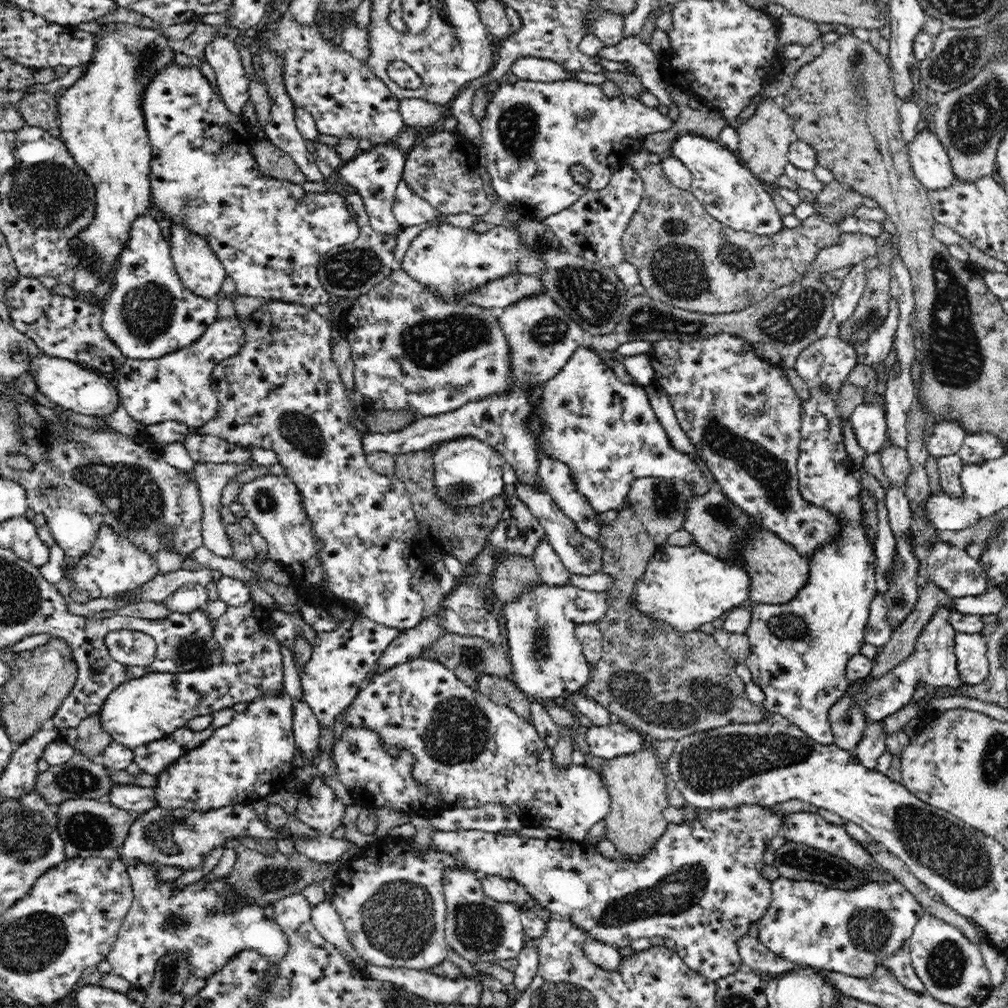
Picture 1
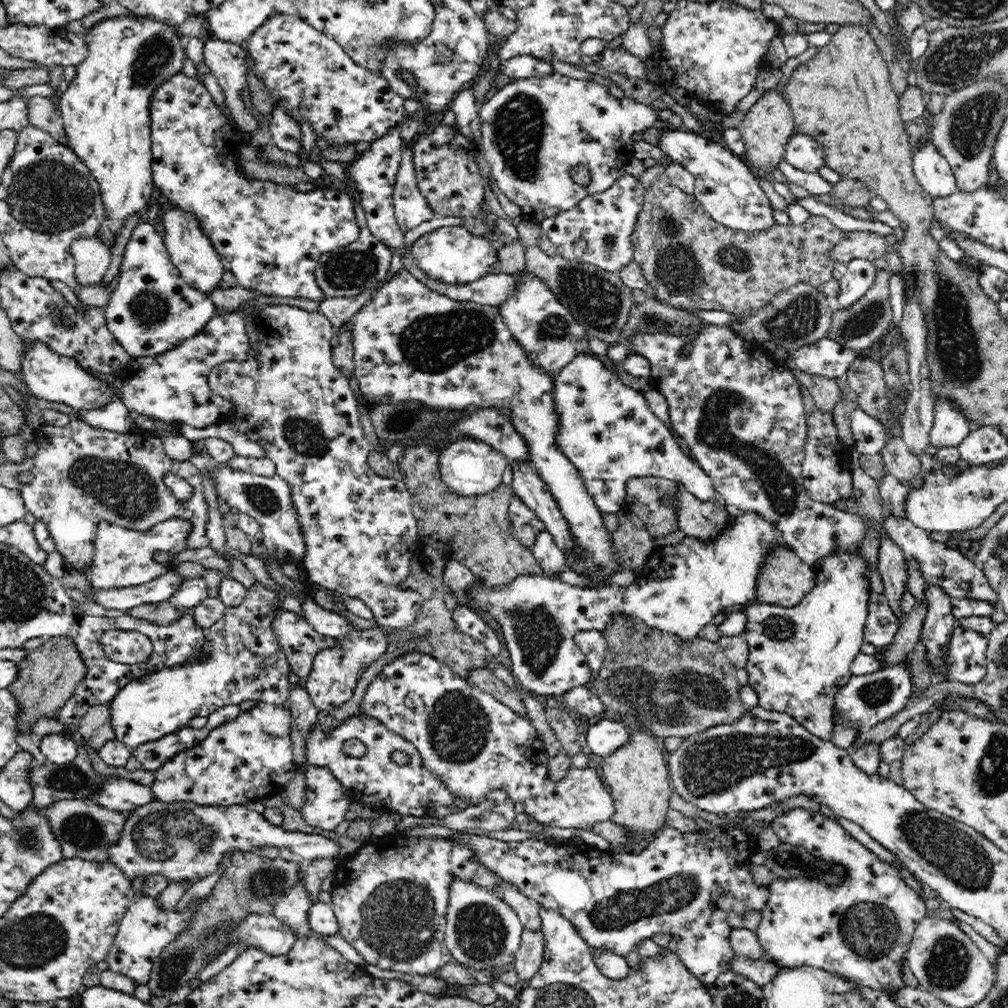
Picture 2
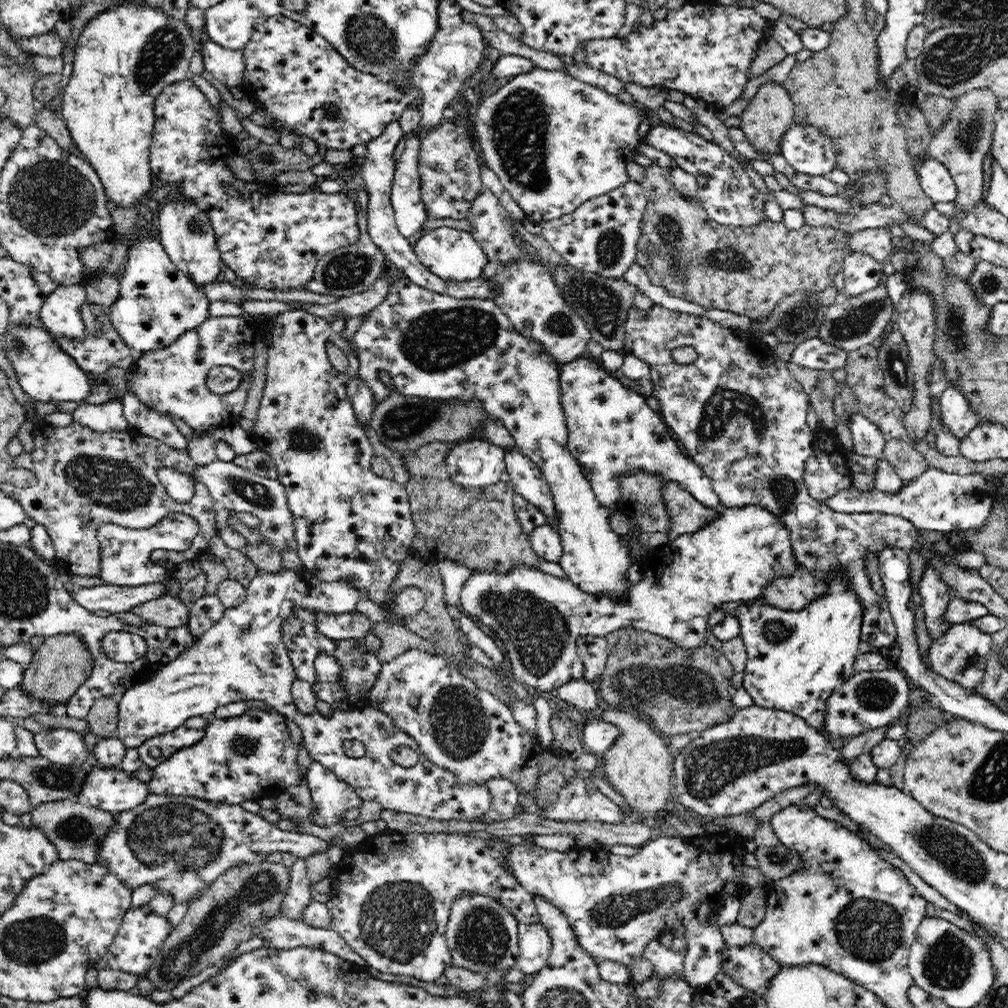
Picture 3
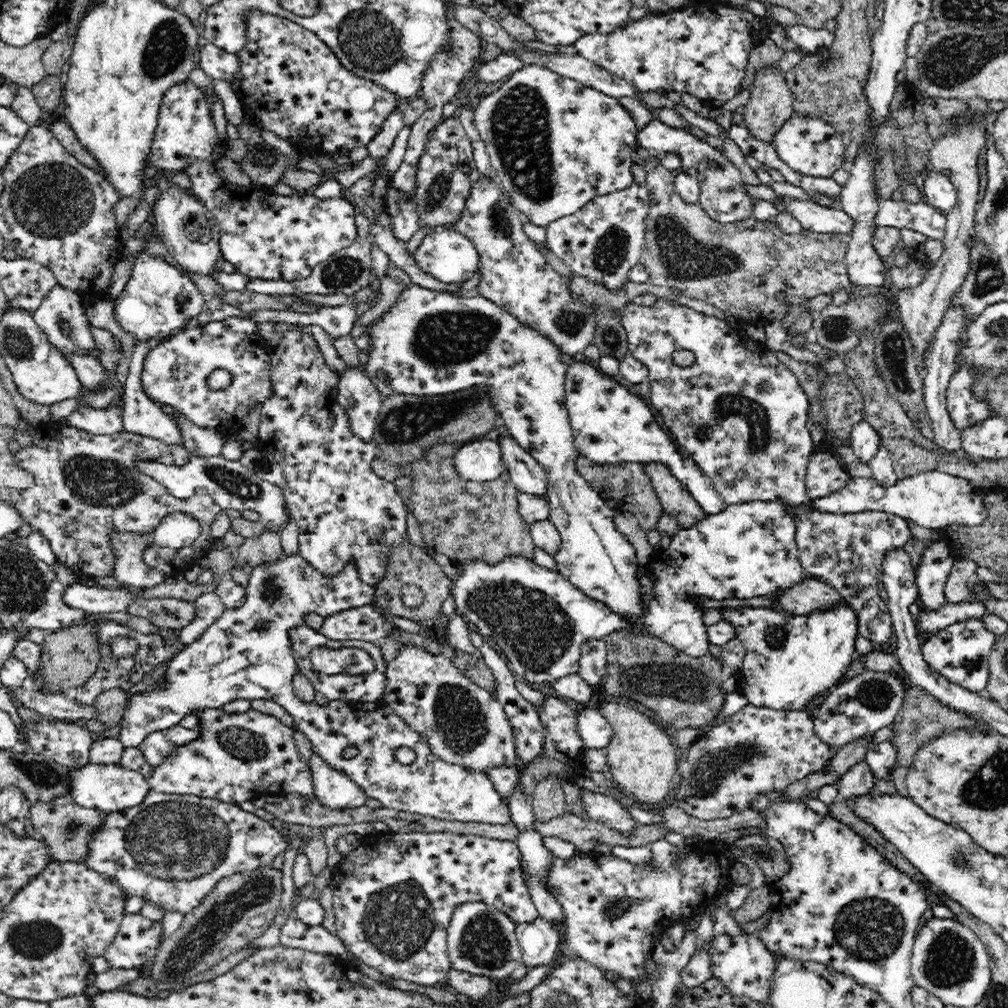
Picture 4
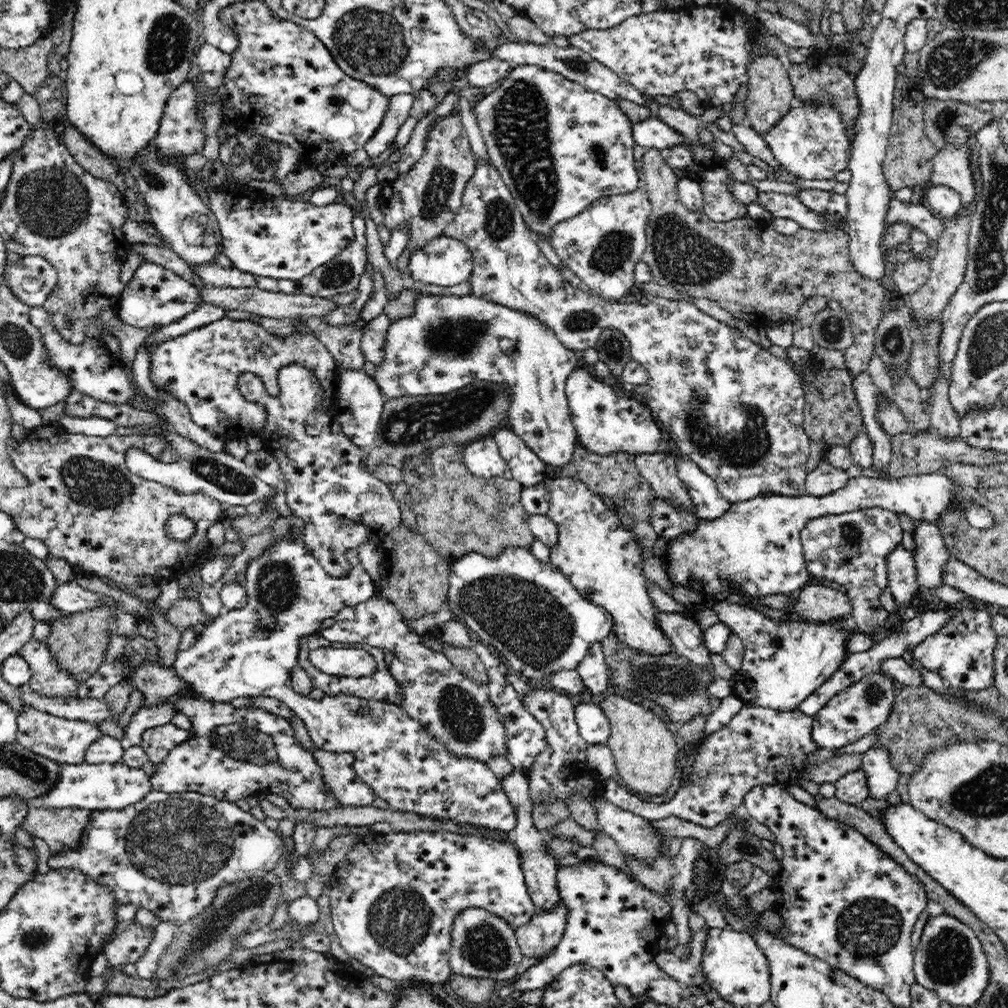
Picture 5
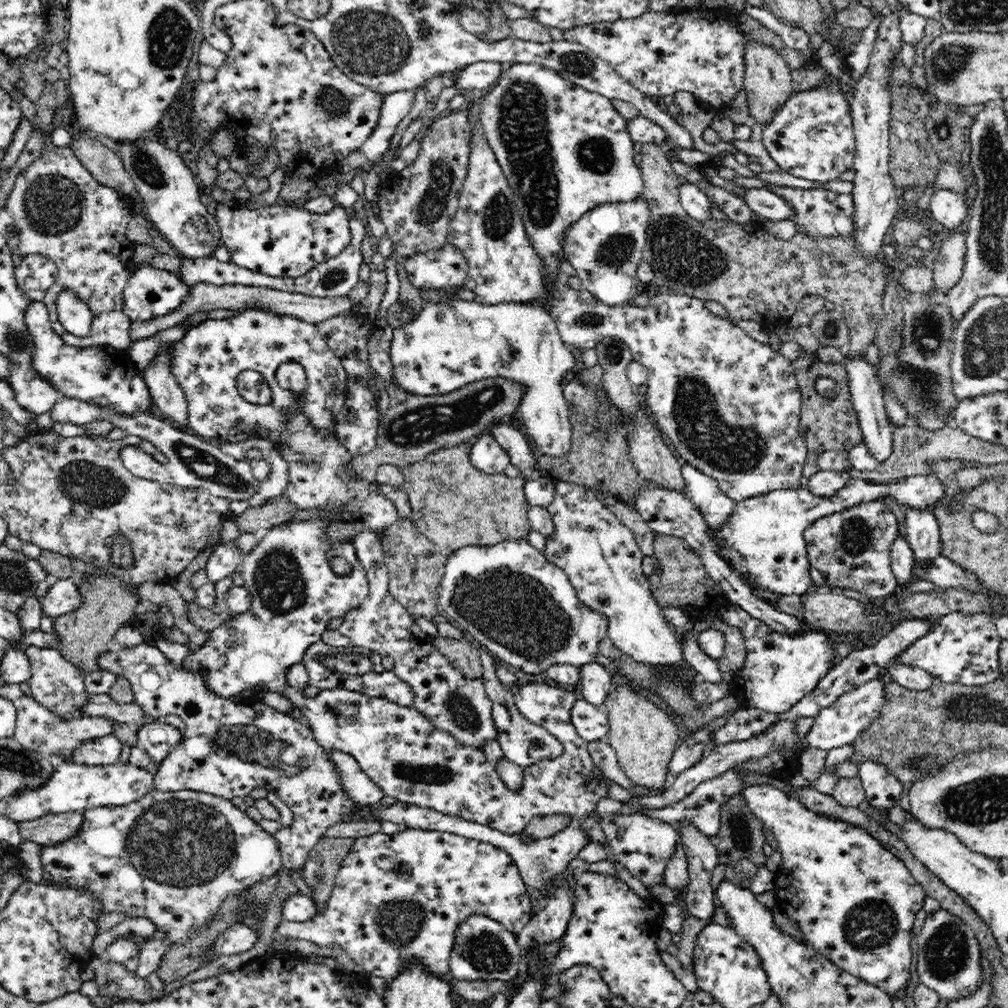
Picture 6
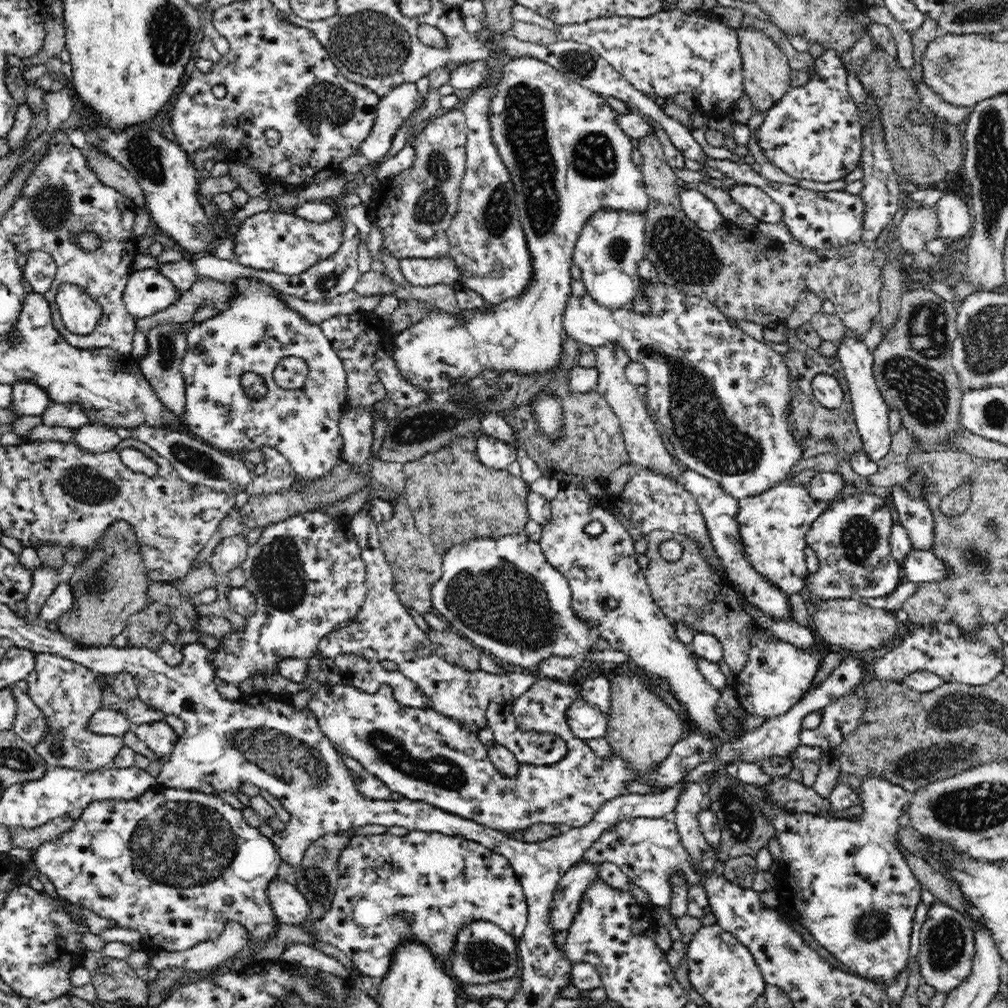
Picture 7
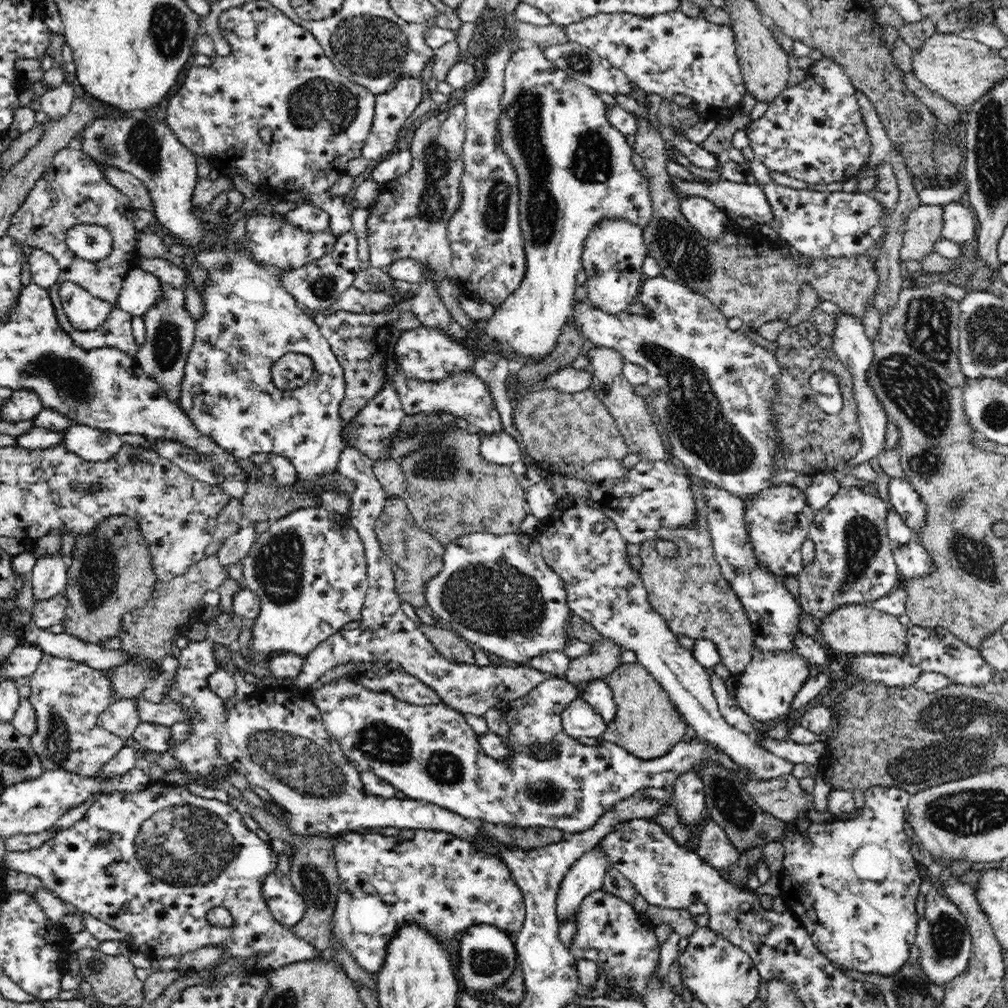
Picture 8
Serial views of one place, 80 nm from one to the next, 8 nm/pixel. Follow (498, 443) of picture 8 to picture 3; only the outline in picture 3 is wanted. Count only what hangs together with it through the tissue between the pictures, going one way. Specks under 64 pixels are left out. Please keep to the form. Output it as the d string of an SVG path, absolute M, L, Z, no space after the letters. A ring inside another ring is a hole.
M475 437L472 440L468 440L464 443L454 443L451 445L448 456L444 460L444 465L448 469L448 475L450 479L457 485L460 485L466 490L468 489L480 489L487 490L493 488L505 471L505 450L492 445L490 441Z

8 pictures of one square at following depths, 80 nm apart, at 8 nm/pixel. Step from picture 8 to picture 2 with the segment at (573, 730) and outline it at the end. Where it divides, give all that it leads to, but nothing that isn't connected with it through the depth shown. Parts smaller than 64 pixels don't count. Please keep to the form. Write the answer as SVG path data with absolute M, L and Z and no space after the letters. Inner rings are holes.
M606 717L587 728L586 740L592 753L608 757L630 742L630 734L626 723Z

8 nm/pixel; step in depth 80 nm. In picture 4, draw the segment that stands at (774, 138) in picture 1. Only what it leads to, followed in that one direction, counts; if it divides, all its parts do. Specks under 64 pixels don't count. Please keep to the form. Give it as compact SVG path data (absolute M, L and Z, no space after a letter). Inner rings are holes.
M766 66L766 68L760 68L756 71L756 78L754 78L751 91L748 104L741 109L743 126L745 126L751 137L770 148L774 138L781 132L781 126L794 116L795 97L787 86L785 76L781 74L777 66Z

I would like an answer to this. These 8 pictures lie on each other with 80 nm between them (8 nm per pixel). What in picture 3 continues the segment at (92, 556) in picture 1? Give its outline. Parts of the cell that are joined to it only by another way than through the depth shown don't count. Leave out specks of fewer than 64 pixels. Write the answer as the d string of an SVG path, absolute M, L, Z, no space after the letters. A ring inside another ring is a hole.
M170 512L166 518L147 529L122 528L116 524L100 524L98 542L100 549L99 576L104 584L116 586L145 586L163 582L169 578L168 570L151 562L152 551L167 550L183 552L189 549L199 532L198 521L183 512Z

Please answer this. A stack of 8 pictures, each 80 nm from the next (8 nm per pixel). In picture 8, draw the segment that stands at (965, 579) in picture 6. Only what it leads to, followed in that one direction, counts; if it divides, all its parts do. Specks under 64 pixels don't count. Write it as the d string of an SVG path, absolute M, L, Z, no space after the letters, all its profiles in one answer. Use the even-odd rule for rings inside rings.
M915 538L910 539L904 546L892 547L892 555L904 578L928 578L936 572L929 551L926 551Z

